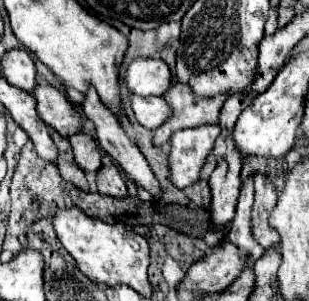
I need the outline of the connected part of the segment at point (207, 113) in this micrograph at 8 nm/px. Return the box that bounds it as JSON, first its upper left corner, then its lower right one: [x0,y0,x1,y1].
[154,83,224,145]

